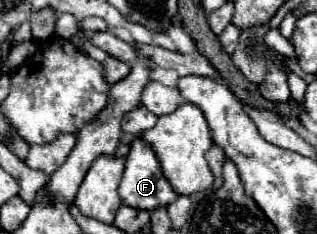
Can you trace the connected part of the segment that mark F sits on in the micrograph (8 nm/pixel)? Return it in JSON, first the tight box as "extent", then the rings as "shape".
{"extent":[119,139,177,211],"shape":[[[133,139],[129,143],[129,153],[125,157],[125,171],[119,185],[119,195],[125,205],[135,207],[135,209],[147,209],[147,211],[157,209],[157,207],[167,207],[177,197],[177,193],[173,191],[173,187],[169,185],[167,177],[161,171],[161,165],[157,161],[153,147],[145,143],[143,139]]]}

